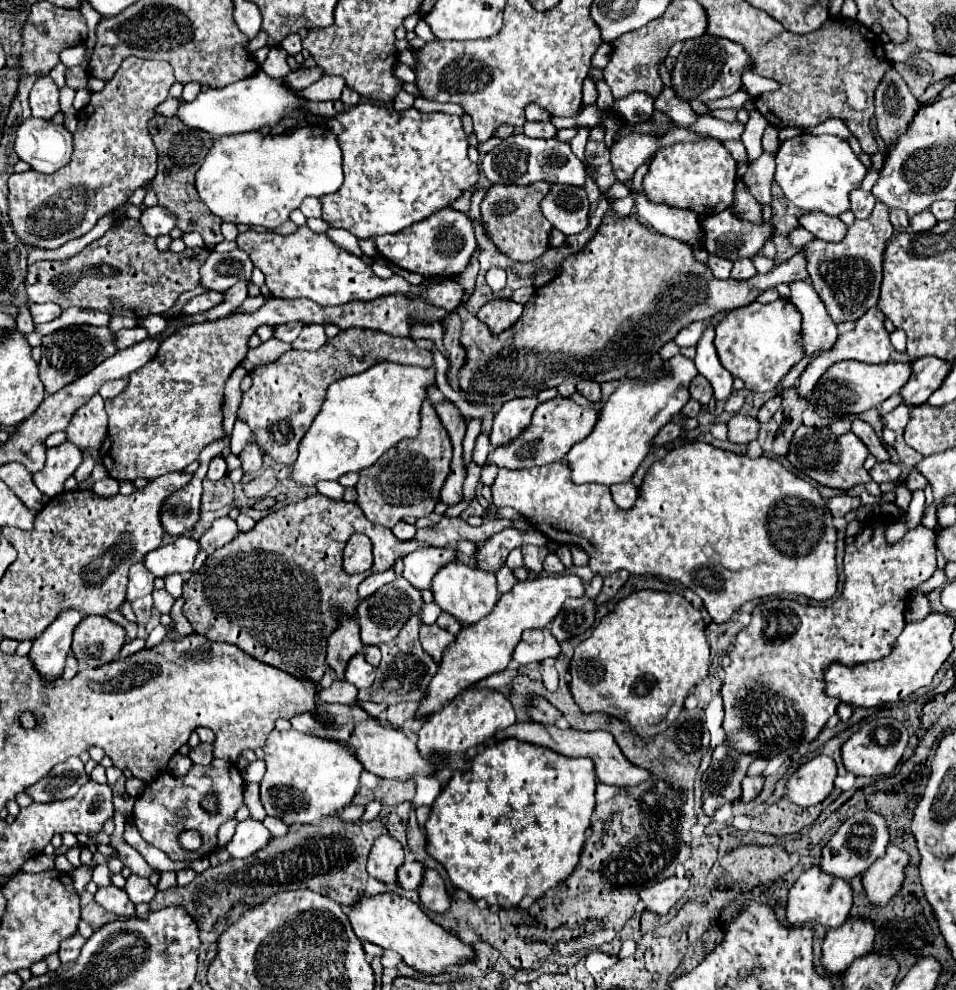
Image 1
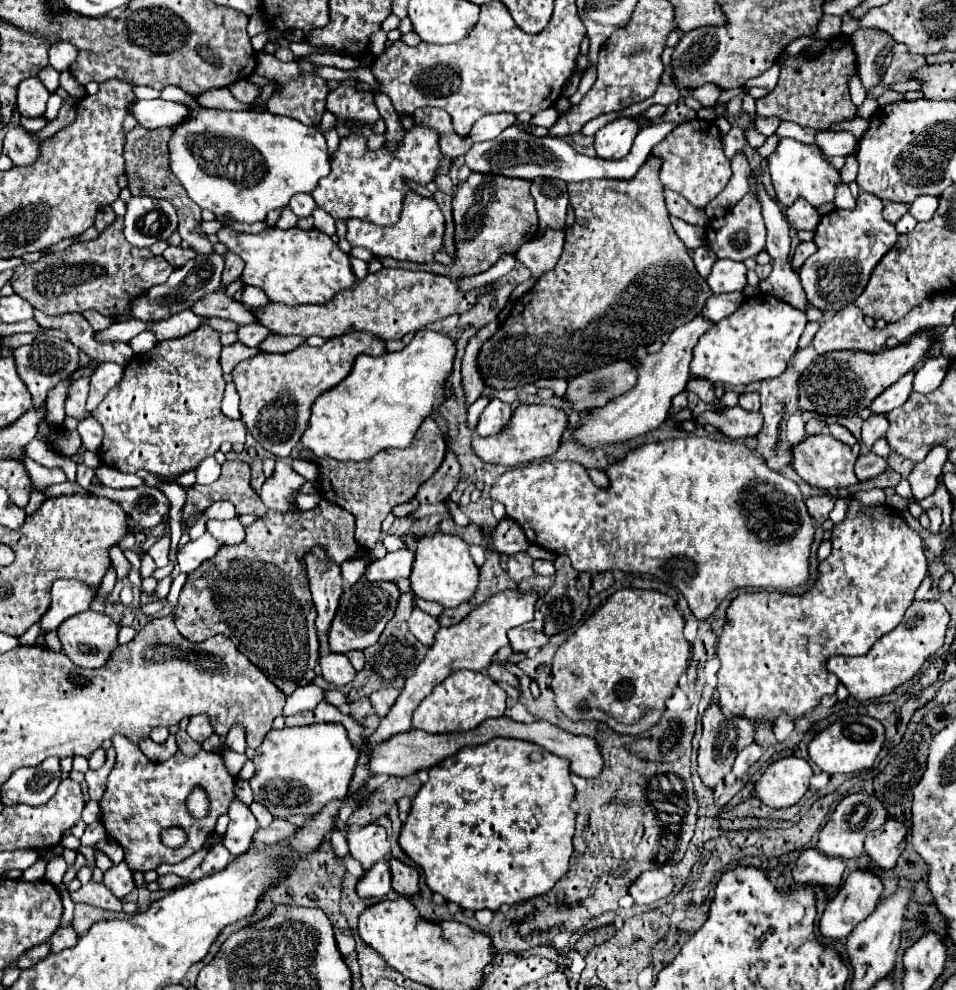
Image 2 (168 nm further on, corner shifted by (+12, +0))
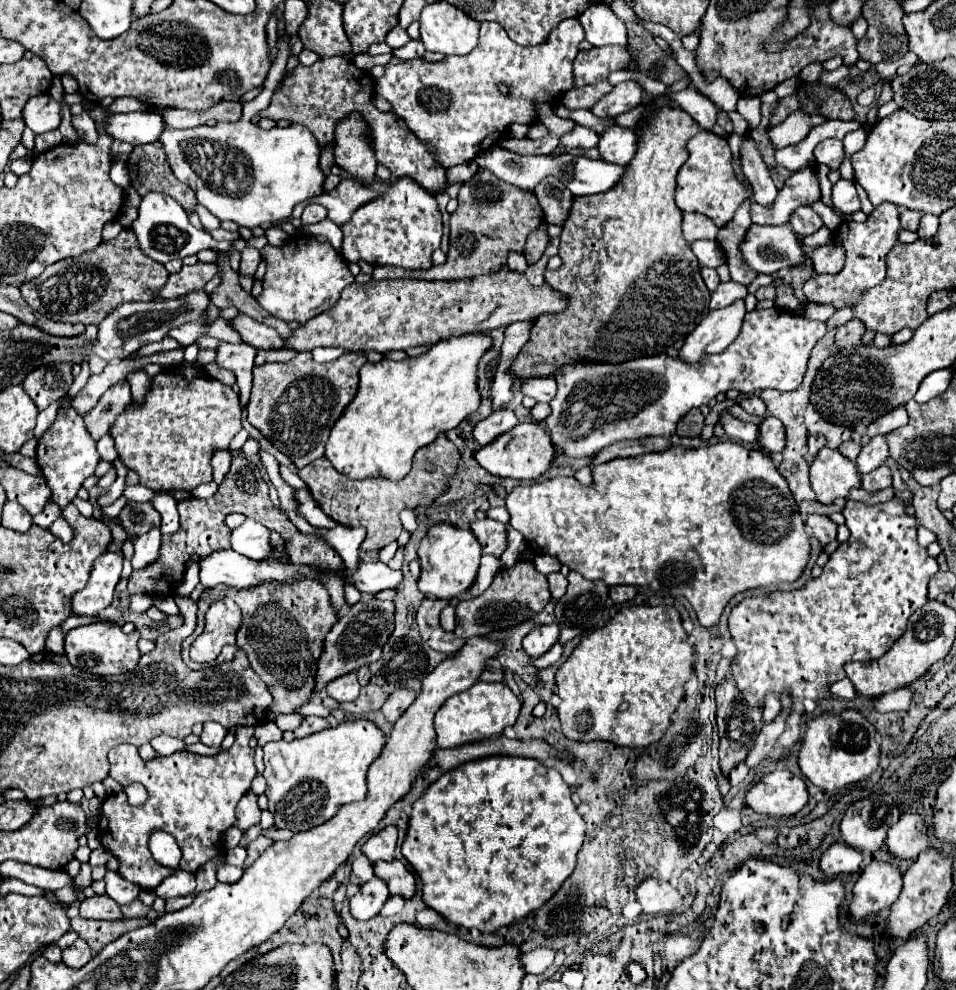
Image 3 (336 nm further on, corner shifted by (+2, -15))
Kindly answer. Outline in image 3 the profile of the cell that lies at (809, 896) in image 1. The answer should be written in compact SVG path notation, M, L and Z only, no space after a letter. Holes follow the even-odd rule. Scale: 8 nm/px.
M836 842L832 844L820 858L820 872L826 878L838 878L838 876L850 876L860 870L862 854L854 848L844 848L844 844Z

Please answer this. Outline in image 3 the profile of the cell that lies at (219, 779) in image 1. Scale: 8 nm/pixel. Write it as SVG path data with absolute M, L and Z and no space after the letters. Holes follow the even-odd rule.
M236 728L236 742L230 750L216 756L198 756L190 752L176 752L166 758L142 760L138 748L132 744L120 744L112 748L110 776L128 786L140 782L148 790L148 800L144 806L130 806L126 794L118 792L108 796L102 804L102 814L98 822L98 832L102 846L120 860L120 874L138 884L140 888L154 890L164 878L174 870L158 864L148 848L152 832L168 832L174 836L182 850L180 868L186 872L196 872L210 858L222 852L224 832L234 826L234 808L238 800L250 790L250 782L256 776L254 770L254 750L248 740L254 736L254 728Z

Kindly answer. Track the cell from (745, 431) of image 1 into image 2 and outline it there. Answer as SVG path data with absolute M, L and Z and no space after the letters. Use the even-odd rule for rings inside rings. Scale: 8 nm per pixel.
M734 407L734 409L724 409L724 411L704 411L702 415L696 417L696 423L700 425L714 425L716 429L720 429L724 435L728 435L730 439L742 439L748 435L756 435L762 429L762 415L760 411L744 411L742 407Z

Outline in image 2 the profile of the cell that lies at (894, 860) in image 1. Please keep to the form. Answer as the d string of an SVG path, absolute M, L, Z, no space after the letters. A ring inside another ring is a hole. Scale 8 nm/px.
M888 817L888 821L878 831L866 835L864 851L874 865L882 869L892 869L906 847L906 833L908 829L902 821Z

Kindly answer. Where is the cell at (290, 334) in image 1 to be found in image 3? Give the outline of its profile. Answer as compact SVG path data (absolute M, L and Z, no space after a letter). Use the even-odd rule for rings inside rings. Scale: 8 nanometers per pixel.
M222 342L218 348L218 366L230 368L236 374L236 382L240 386L240 406L248 406L250 398L250 386L252 386L252 366L258 350L252 348L250 344L226 344Z

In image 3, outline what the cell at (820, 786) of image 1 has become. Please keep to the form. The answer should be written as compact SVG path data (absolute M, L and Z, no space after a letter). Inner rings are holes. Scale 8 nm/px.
M774 770L750 788L746 804L758 814L790 818L808 804L808 788L800 776L788 770Z

